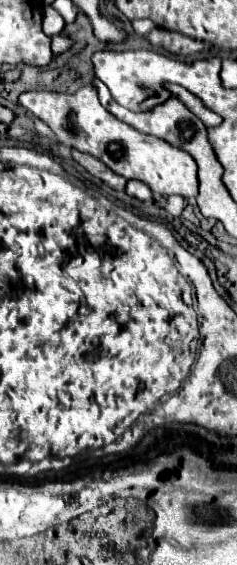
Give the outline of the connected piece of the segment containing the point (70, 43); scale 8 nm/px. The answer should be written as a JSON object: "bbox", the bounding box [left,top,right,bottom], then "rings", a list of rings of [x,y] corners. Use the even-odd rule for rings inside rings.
{"bbox":[52,33,74,57],"rings":[[[58,33],[52,37],[52,55],[58,57],[74,47],[74,39],[68,33]]]}

